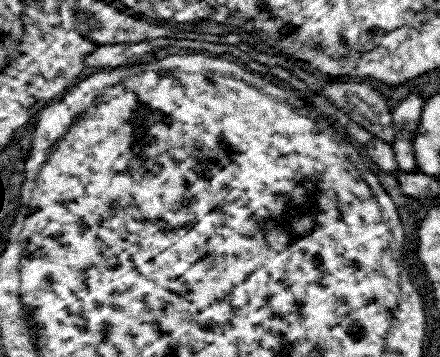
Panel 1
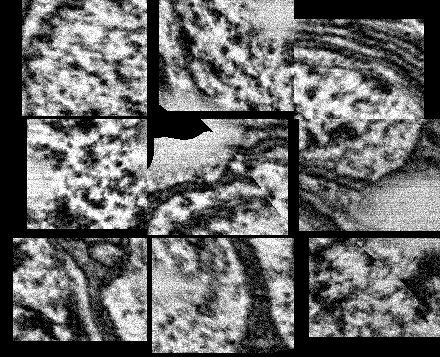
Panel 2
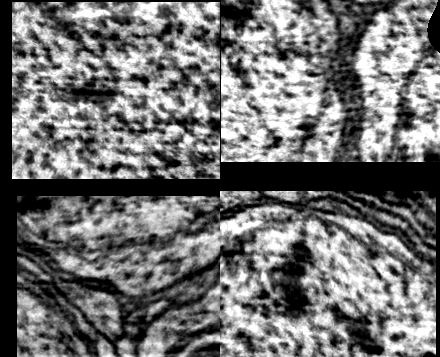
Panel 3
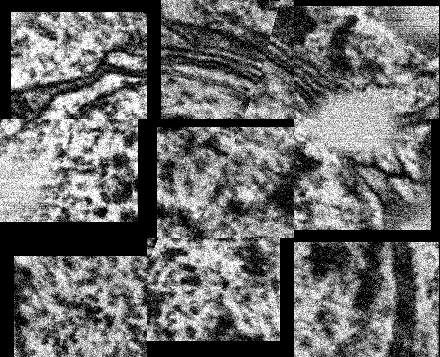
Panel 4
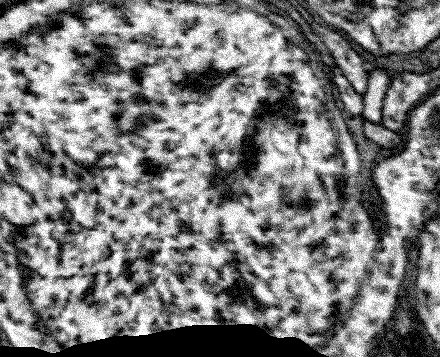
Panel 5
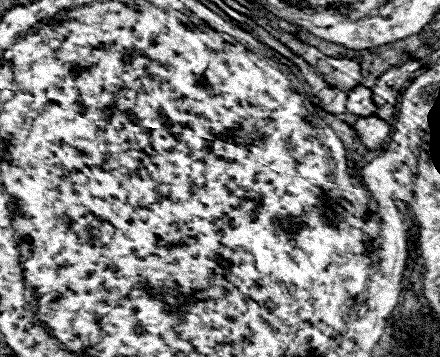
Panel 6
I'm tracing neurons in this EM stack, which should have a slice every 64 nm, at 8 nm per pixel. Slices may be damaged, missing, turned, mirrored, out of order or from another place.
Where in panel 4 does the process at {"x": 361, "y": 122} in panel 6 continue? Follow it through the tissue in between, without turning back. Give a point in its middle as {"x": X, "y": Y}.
{"x": 407, "y": 189}

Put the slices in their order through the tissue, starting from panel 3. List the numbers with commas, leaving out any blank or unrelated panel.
3, 1, 5, 2, 4, 6

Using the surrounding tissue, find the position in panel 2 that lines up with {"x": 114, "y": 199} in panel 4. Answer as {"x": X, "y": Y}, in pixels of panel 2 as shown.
{"x": 313, "y": 322}

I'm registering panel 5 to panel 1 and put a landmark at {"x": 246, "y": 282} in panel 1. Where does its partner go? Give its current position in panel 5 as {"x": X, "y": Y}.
{"x": 186, "y": 200}

